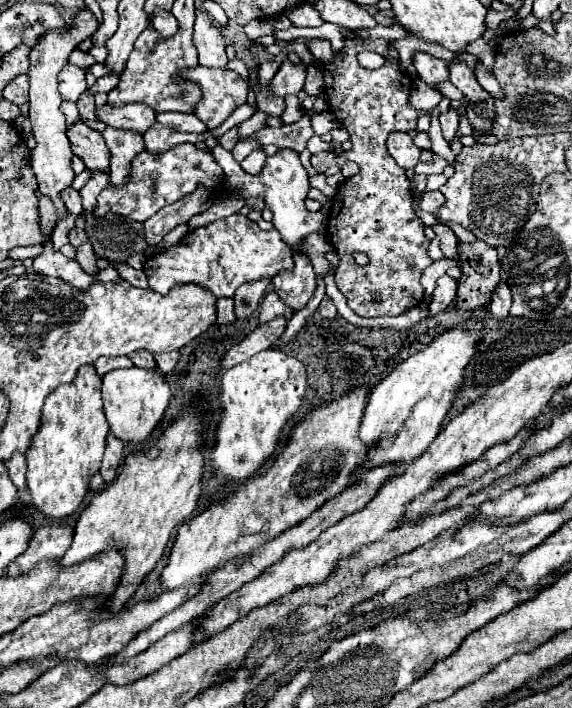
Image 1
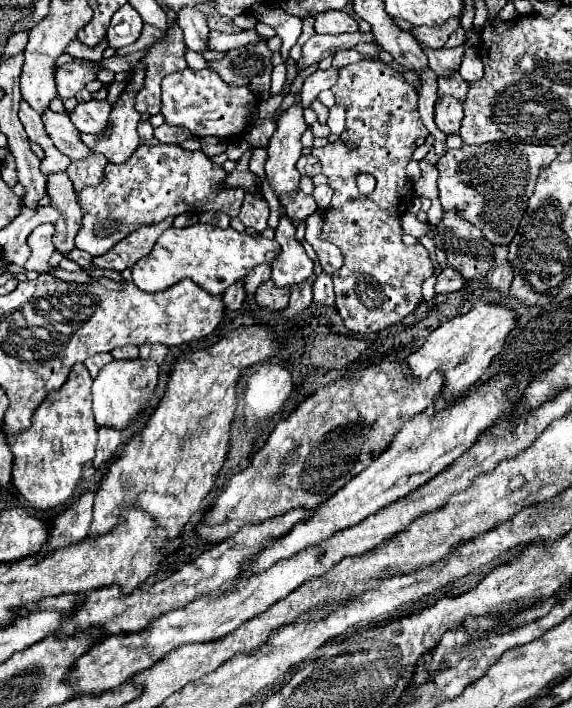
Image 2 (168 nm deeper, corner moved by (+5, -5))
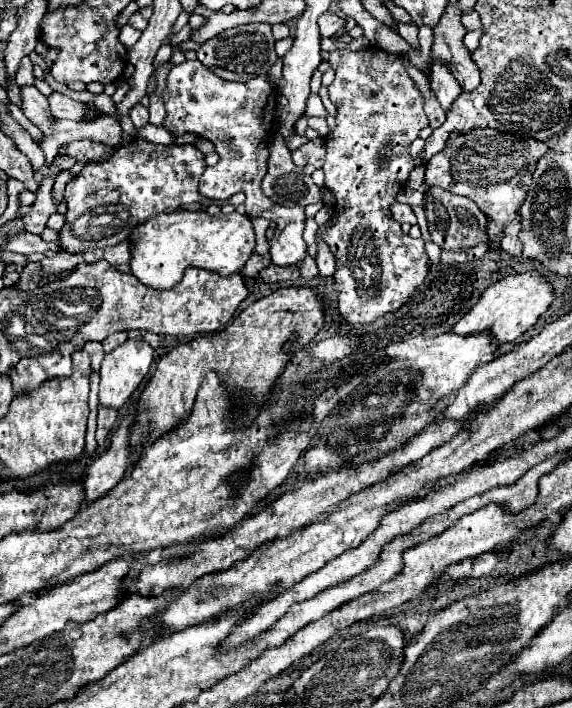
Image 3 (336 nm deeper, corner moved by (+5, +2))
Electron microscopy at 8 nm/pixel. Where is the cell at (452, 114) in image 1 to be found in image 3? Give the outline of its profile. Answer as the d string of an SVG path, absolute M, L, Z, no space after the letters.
M441 60L431 64L431 86L437 92L437 100L445 110L449 110L449 106L455 102L455 98L463 92L461 86L457 84L457 80L451 76L449 68Z

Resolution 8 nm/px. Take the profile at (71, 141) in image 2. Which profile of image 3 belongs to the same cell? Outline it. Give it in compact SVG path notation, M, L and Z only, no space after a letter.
M23 86L21 88L21 110L23 114L41 130L51 132L55 118L51 116L51 110L47 106L47 98L35 88L35 86Z

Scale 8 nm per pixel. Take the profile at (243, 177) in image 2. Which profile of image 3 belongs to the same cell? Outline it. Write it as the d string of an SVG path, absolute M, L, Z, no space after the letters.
M185 60L179 66L173 66L171 72L167 74L165 80L165 90L163 90L163 102L167 108L167 116L163 120L163 126L173 132L173 136L181 136L187 132L193 132L201 138L207 138L215 144L215 150L219 154L219 162L213 168L207 168L199 180L199 192L211 200L227 200L232 195L238 192L245 192L247 194L247 216L249 218L267 218L273 220L277 224L275 234L269 242L269 254L273 264L277 266L293 266L299 260L303 260L307 244L303 240L303 228L305 228L305 210L301 206L279 206L275 204L271 198L267 198L261 192L261 180L267 172L267 160L269 160L269 146L267 140L271 136L273 128L273 118L275 118L275 108L277 108L277 96L275 90L269 82L269 76L257 76L245 84L241 82L227 82L221 80L219 76L215 76L211 70L207 70L199 60Z

